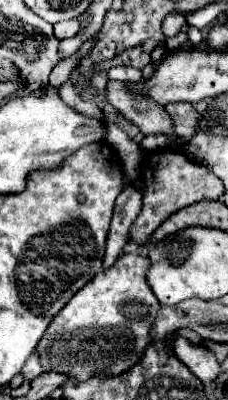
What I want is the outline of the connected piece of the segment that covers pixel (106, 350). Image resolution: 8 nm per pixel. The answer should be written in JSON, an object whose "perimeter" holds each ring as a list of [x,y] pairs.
{"perimeter":[[[121,254],[107,272],[101,272],[87,282],[87,286],[83,286],[83,290],[79,290],[75,298],[71,298],[71,302],[67,302],[67,306],[53,318],[45,338],[41,338],[37,346],[41,366],[45,370],[65,372],[75,380],[85,380],[89,376],[115,376],[131,368],[139,360],[139,354],[143,354],[143,348],[149,344],[149,328],[161,306],[145,278],[151,268],[149,262],[151,260],[141,254]]]}

